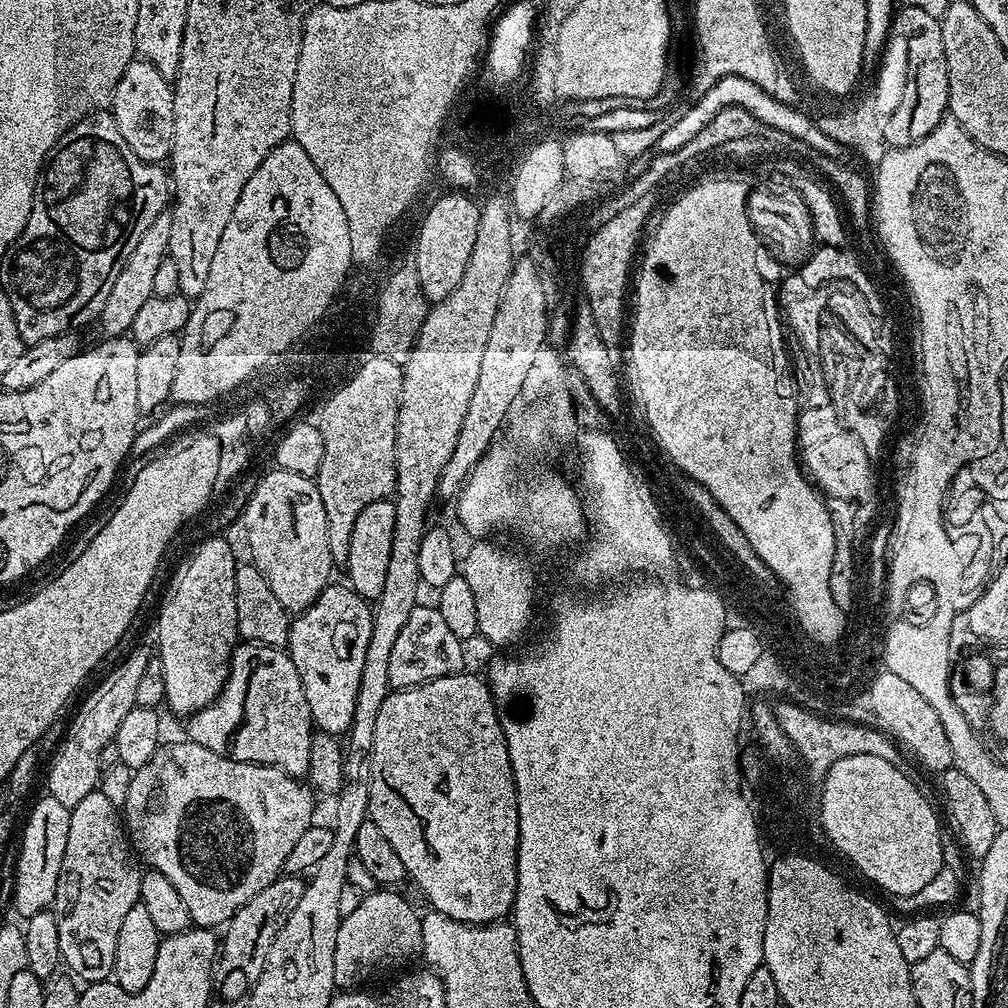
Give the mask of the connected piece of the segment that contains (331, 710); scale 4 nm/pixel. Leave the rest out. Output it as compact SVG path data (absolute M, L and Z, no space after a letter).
M329 583L303 612L291 617L286 651L300 676L313 725L321 733L340 738L349 731L355 716L355 702L371 638L373 609L369 601L363 600L347 583L336 583Z

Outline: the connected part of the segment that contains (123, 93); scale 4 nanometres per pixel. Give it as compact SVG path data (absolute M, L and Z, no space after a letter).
M133 58L117 78L110 99L110 115L126 146L130 146L138 158L149 162L163 161L172 145L172 85L169 77L163 76L150 62Z

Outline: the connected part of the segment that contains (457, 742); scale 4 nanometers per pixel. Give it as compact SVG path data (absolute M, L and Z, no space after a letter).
M471 670L455 672L453 676L443 676L442 678L434 678L425 684L419 684L413 688L401 688L399 690L389 691L388 696L382 702L378 718L374 723L373 748L370 754L370 770L369 770L369 800L367 815L378 826L378 830L386 836L386 842L390 842L390 846L394 848L394 854L398 854L398 858L402 860L407 879L413 880L420 887L420 892L429 900L431 911L441 912L450 918L454 918L463 924L495 924L503 921L505 917L512 911L512 904L516 901L516 851L518 850L518 810L516 809L516 787L512 781L512 767L510 766L510 758L508 757L508 747L506 746L506 738L502 734L502 726L500 725L500 713L496 711L496 702L492 699L492 689L483 679L480 680Z

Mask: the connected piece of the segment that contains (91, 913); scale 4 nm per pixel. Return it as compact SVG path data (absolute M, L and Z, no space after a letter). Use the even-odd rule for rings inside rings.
M97 790L86 794L82 802L70 809L68 817L70 826L66 834L66 850L60 863L54 901L60 959L63 967L73 972L68 971L73 977L81 976L84 982L104 982L112 976L114 946L118 942L122 918L126 918L126 910L130 910L130 906L137 904L140 899L140 876L132 869L134 856L118 805L110 802L104 792Z

